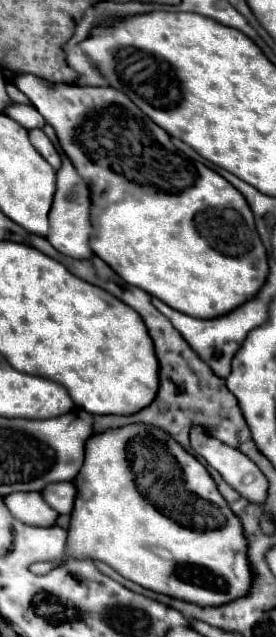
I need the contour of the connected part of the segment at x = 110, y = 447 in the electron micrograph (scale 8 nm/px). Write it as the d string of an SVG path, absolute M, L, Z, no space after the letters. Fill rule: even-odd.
M131 424L125 428L107 430L103 434L91 436L87 440L83 470L79 472L79 478L75 478L73 484L77 486L79 494L71 514L71 528L69 528L69 542L67 542L69 556L95 558L95 560L107 562L123 578L147 590L153 590L171 598L179 598L197 606L223 606L251 592L253 574L251 574L251 562L247 556L247 538L239 516L219 494L217 484L209 476L205 466L189 452L185 452L163 430L143 426L143 424ZM181 472L185 478L185 492L191 492L193 496L183 496L183 478L177 478L177 474L181 476Z

